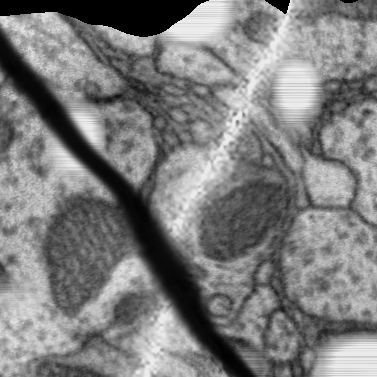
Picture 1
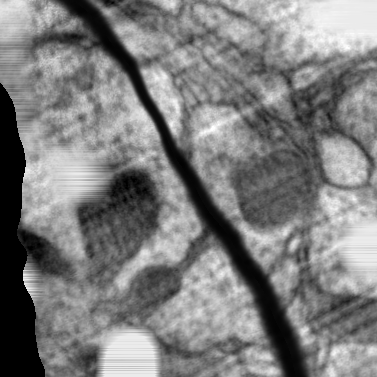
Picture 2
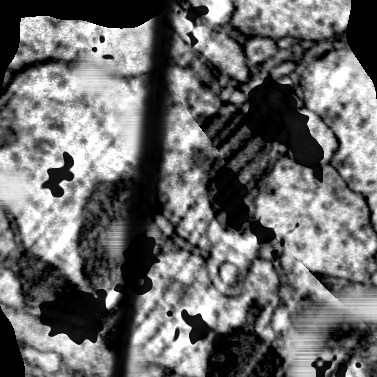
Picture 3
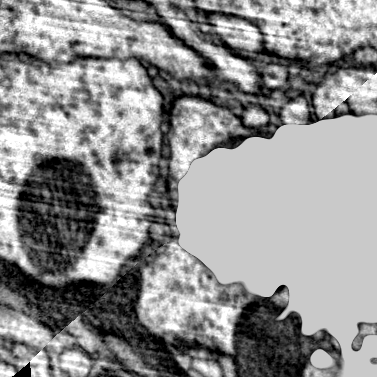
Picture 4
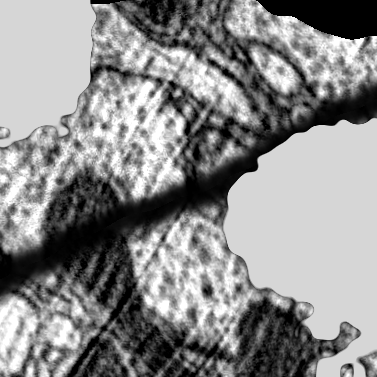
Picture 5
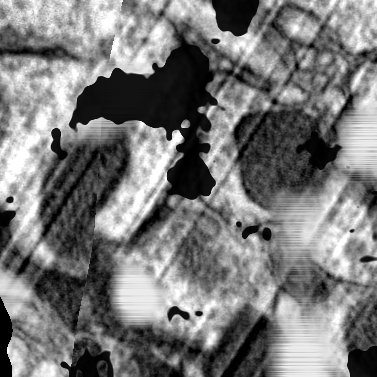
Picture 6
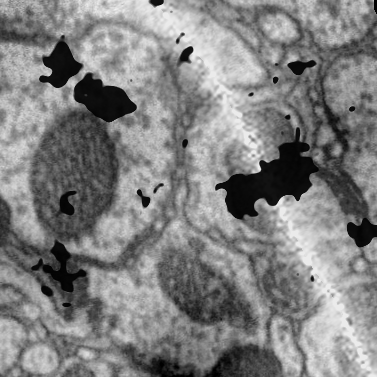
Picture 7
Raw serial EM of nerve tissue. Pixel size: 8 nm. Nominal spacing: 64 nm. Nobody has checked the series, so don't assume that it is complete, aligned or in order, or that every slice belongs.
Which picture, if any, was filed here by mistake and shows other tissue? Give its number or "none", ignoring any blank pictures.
none

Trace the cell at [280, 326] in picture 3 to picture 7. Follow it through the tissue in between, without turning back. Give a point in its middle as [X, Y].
[282, 338]

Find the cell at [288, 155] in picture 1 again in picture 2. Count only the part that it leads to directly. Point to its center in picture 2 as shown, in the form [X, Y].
[273, 91]

